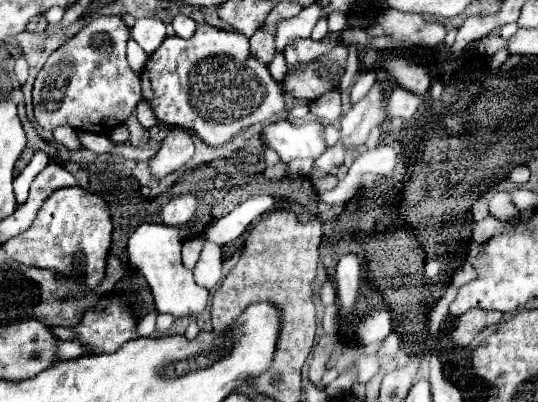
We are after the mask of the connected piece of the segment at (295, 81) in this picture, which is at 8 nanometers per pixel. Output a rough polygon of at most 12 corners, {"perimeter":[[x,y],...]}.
{"perimeter":[[348,48],[286,74],[284,90],[308,102],[338,88]]}

